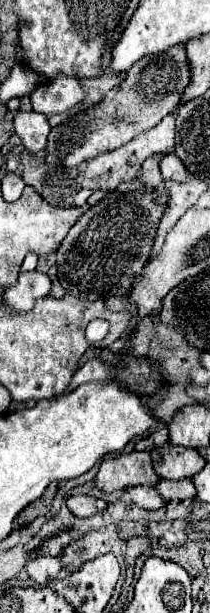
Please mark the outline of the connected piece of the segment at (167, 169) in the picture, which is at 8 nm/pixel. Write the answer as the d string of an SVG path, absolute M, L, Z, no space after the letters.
M169 153L161 159L161 175L163 175L163 179L175 179L175 181L183 181L183 179L191 177L189 171L183 167L183 163L173 153Z

